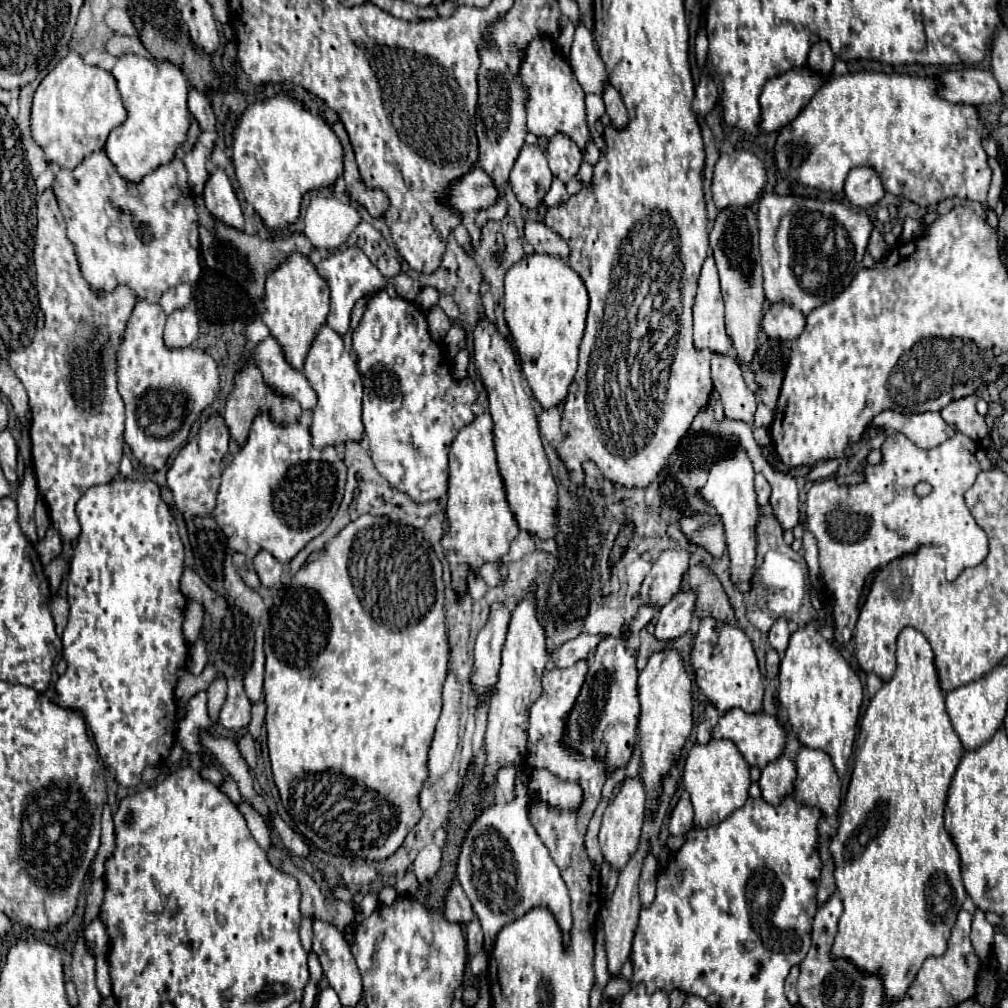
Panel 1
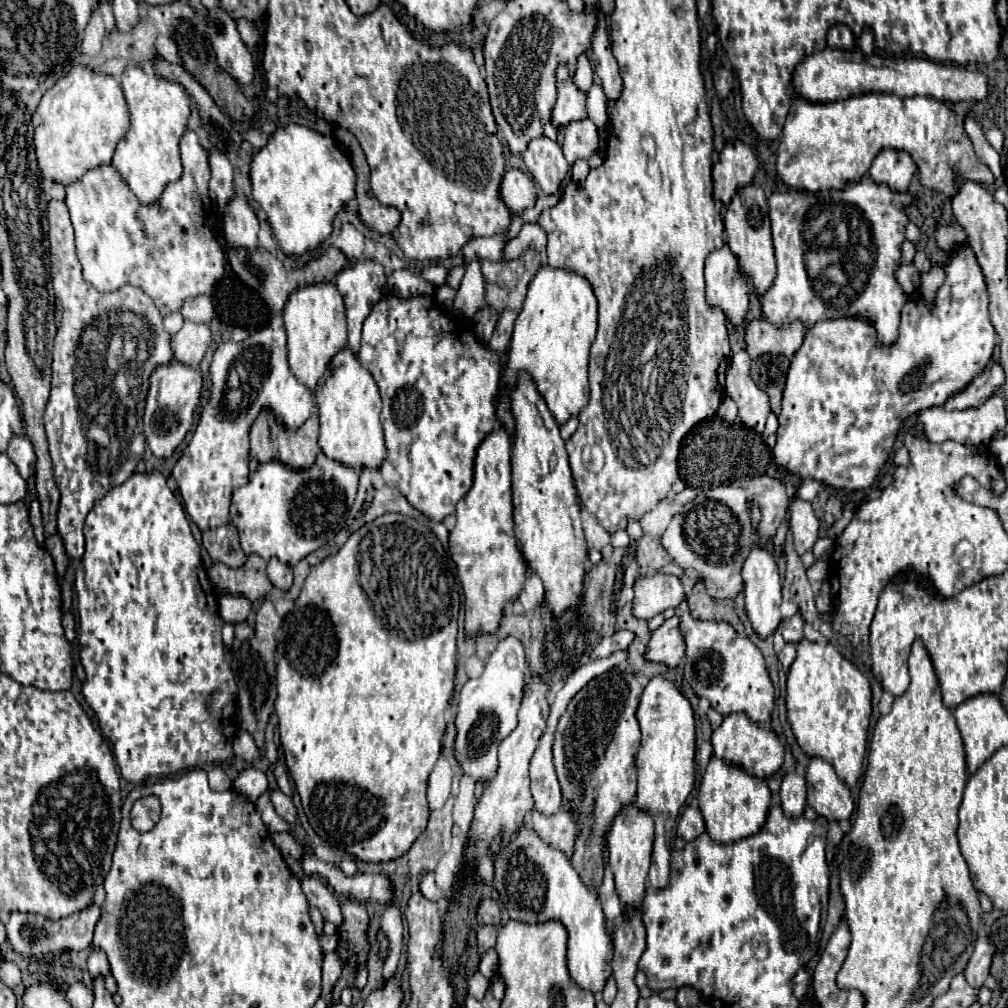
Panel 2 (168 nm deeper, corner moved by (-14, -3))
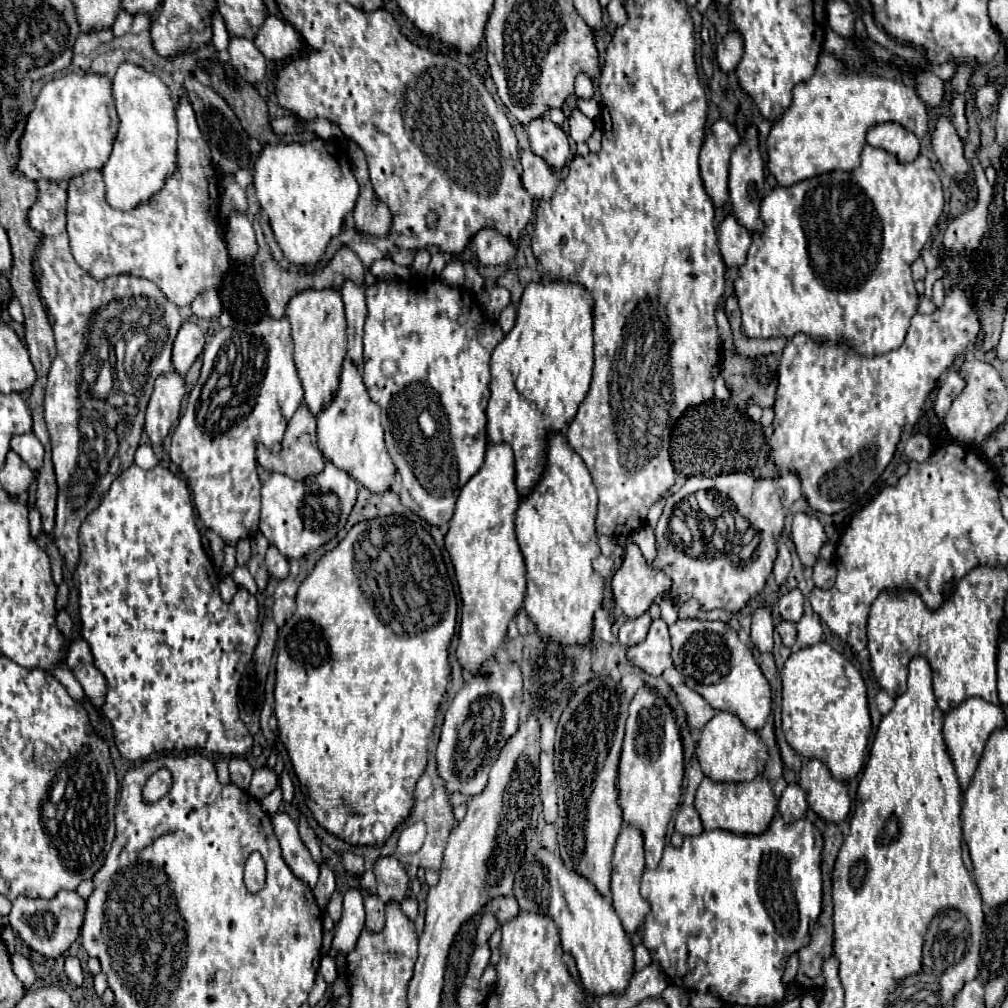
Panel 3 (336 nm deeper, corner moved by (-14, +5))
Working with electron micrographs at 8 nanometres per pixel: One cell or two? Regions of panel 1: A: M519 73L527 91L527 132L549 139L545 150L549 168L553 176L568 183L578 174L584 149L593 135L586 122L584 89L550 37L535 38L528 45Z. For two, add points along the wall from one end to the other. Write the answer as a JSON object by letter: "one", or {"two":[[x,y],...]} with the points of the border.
{"A":{"two":[[548,138],[558,132],[565,133],[583,151]]}}

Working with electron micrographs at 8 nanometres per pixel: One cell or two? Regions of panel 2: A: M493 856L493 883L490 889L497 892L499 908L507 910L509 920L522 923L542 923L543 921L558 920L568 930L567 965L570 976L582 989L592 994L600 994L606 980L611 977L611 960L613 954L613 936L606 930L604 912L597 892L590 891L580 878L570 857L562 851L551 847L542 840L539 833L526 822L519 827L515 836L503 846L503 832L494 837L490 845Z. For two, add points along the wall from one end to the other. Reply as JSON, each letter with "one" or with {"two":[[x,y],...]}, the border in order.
{"A":"one"}

